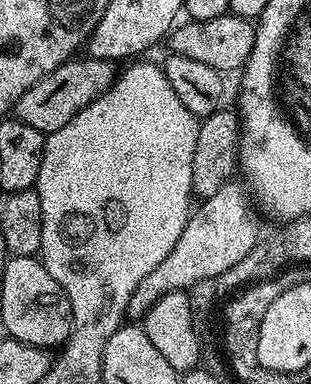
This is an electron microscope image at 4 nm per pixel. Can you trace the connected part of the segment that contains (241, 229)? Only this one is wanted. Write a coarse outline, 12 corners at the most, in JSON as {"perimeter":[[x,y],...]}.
{"perimeter":[[245,186],[191,210],[172,253],[126,306],[141,320],[164,293],[232,269],[258,244]]}

